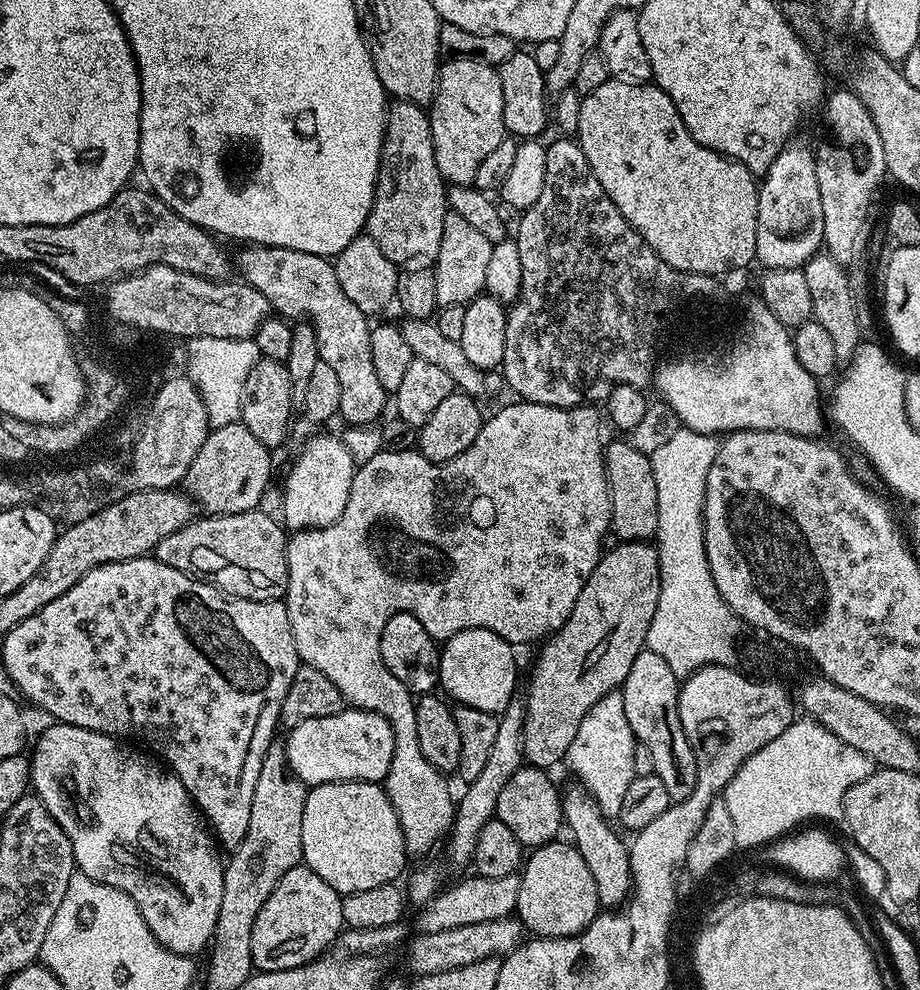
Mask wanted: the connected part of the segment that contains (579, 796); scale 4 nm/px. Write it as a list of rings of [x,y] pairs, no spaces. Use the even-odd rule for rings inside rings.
[[[582,786],[564,788],[562,803],[564,805],[564,824],[572,831],[574,846],[582,854],[590,874],[594,877],[594,890],[598,890],[601,909],[615,910],[629,899],[632,891],[632,871],[628,857],[629,845],[620,841],[621,833],[611,828],[609,817],[600,813],[595,798]]]

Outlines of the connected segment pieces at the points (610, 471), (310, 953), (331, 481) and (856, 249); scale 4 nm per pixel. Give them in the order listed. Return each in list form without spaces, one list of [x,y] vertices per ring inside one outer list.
[[[620,438],[605,447],[604,465],[612,507],[611,535],[616,535],[615,539],[620,542],[651,541],[658,530],[658,482],[654,482],[652,458],[634,450],[627,439]]]
[[[301,862],[282,874],[278,886],[274,886],[274,894],[266,898],[266,906],[262,906],[254,918],[254,938],[250,938],[252,967],[273,972],[308,964],[337,943],[344,927],[341,893]]]
[[[339,435],[310,437],[284,480],[282,523],[285,529],[325,528],[333,524],[342,510],[346,510],[357,467],[352,461],[350,450],[346,450]]]
[[[847,87],[840,88],[832,97],[827,97],[824,108],[824,141],[820,144],[820,149],[815,149],[816,157],[816,177],[818,178],[818,194],[822,194],[822,226],[824,227],[824,243],[827,255],[832,256],[842,265],[849,265],[861,259],[860,255],[868,248],[868,235],[872,232],[872,203],[876,200],[876,191],[883,186],[884,180],[888,176],[888,167],[886,166],[886,154],[882,154],[882,138],[878,138],[878,126],[874,126],[874,118],[870,118],[870,112],[866,110],[866,106],[862,106],[862,98],[858,98],[855,92]]]

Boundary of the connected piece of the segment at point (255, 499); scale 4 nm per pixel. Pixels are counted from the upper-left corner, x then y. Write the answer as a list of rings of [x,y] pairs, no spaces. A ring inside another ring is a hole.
[[[243,422],[212,428],[206,442],[202,442],[202,450],[198,450],[198,458],[190,462],[190,470],[182,481],[183,491],[213,516],[257,511],[272,480],[272,456],[270,449],[258,442]]]

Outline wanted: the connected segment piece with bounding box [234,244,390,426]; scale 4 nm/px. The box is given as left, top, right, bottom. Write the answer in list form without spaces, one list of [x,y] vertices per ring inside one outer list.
[[[248,244],[240,253],[235,253],[234,264],[241,272],[243,279],[253,284],[260,291],[262,298],[266,298],[269,309],[281,317],[292,322],[300,322],[305,318],[307,323],[316,329],[318,338],[318,354],[320,360],[326,362],[326,366],[334,369],[334,375],[338,377],[338,383],[342,385],[342,402],[340,403],[339,419],[345,425],[377,423],[376,419],[384,412],[384,407],[389,407],[390,396],[385,392],[382,382],[378,382],[378,374],[374,371],[374,357],[370,355],[370,334],[372,328],[368,324],[369,317],[350,298],[346,298],[342,286],[338,286],[338,274],[336,265],[329,257],[318,254],[306,254],[306,250],[290,250],[278,246],[266,246],[265,244]]]

